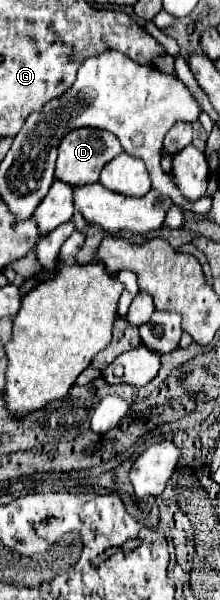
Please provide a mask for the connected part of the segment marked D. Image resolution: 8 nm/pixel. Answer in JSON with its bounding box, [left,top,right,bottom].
[55,129,123,185]

